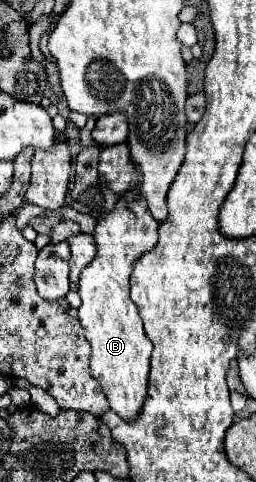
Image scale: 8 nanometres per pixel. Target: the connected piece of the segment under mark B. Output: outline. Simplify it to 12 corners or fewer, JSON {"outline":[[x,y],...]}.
{"outline":[[145,200],[95,228],[79,320],[91,374],[127,422],[145,402],[151,342],[129,298],[157,246]]}

